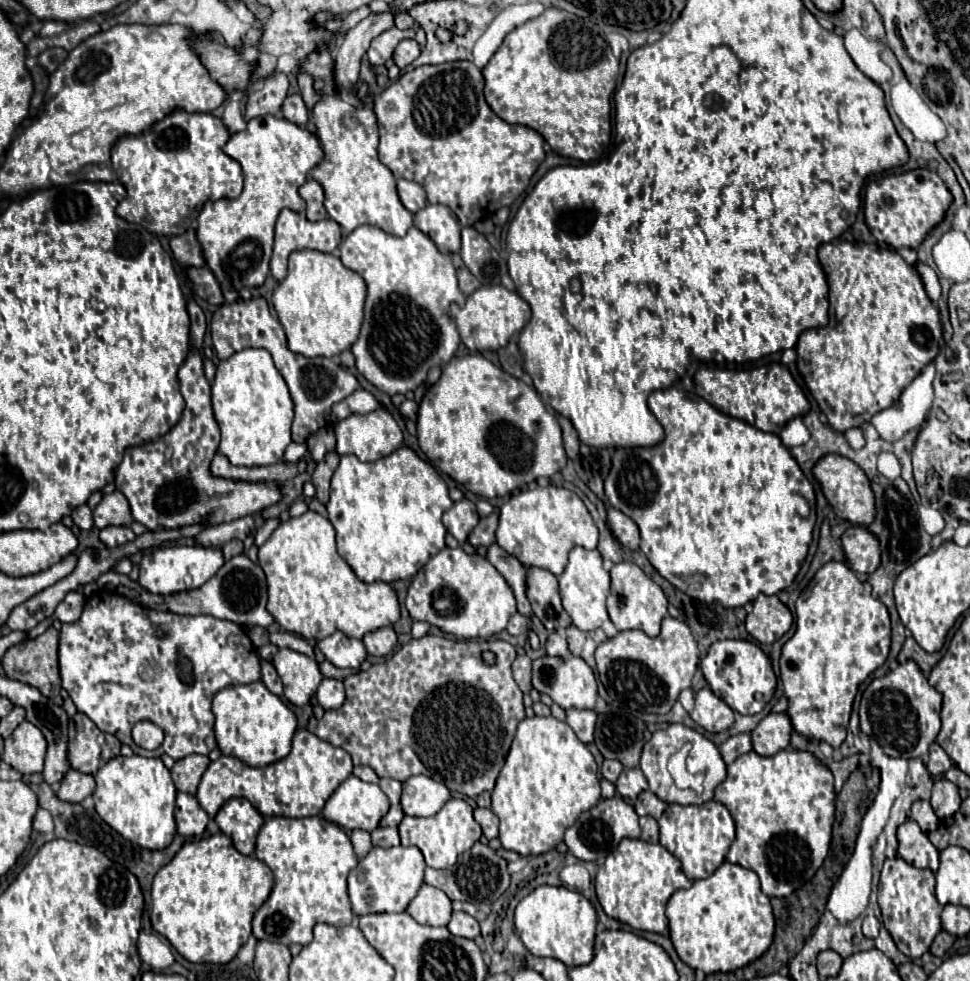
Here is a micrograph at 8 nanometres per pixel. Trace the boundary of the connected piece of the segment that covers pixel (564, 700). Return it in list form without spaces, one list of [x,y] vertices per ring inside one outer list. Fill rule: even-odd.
[[[543,656],[533,660],[533,686],[541,694],[549,694],[553,702],[557,702],[563,710],[579,708],[579,710],[595,710],[599,692],[597,692],[597,680],[593,670],[587,666],[585,660],[571,656],[571,658],[553,658]]]

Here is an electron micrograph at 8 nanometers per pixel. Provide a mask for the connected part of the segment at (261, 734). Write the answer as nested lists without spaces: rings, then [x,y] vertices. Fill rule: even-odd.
[[[257,680],[251,684],[239,684],[239,686],[227,686],[213,698],[213,714],[215,714],[215,736],[217,746],[223,754],[237,756],[249,766],[267,766],[281,758],[285,758],[291,752],[291,738],[297,730],[297,718],[293,710],[275,694],[267,690],[267,686]]]

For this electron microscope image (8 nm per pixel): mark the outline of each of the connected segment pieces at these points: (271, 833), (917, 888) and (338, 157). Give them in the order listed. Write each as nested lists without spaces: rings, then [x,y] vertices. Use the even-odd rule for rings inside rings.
[[[271,816],[265,820],[257,834],[255,856],[265,862],[275,876],[275,886],[269,898],[253,916],[253,936],[257,940],[281,942],[281,944],[309,944],[313,940],[313,926],[319,922],[331,926],[347,926],[353,920],[353,910],[347,894],[347,874],[357,866],[357,856],[349,836],[335,826],[333,822],[323,820],[321,816],[307,818],[287,818],[287,816]]]
[[[899,856],[885,860],[883,864],[879,880],[879,908],[883,914],[883,926],[891,934],[897,948],[911,960],[921,958],[929,950],[933,938],[941,932],[943,906],[935,898],[933,872],[929,868],[915,868]]]
[[[315,46],[307,56],[303,56],[297,74],[311,76],[313,88],[319,96],[311,110],[311,120],[325,158],[311,170],[311,176],[325,190],[325,208],[329,216],[347,232],[363,224],[371,224],[391,236],[405,236],[413,226],[413,214],[401,204],[391,170],[377,158],[379,134],[375,114],[371,110],[357,110],[343,100],[335,84],[335,68],[329,46]]]

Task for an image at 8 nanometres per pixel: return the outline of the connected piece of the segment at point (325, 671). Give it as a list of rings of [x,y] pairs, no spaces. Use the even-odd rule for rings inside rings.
[[[323,660],[323,662],[319,662],[319,670],[321,670],[321,674],[323,676],[327,676],[327,678],[339,678],[339,680],[343,680],[347,674],[356,674],[359,672],[358,669],[339,669],[335,668],[329,660]]]

